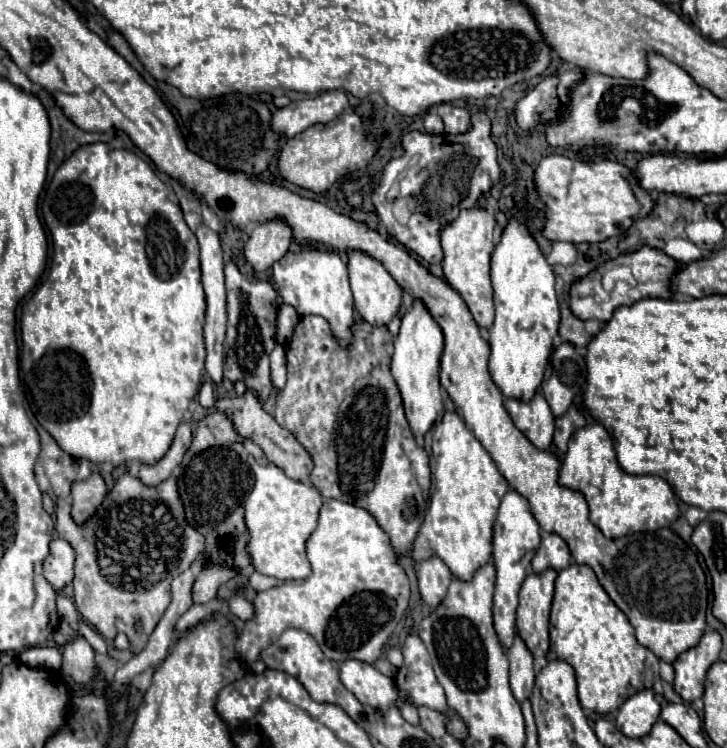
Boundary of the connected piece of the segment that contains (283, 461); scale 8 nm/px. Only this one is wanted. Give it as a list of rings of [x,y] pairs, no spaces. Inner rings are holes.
[[[246,392],[240,398],[238,396],[234,396],[234,398],[220,398],[220,400],[216,400],[216,408],[230,418],[234,430],[242,438],[248,438],[248,440],[256,442],[264,450],[266,458],[272,464],[276,464],[288,478],[292,478],[296,482],[306,482],[308,480],[308,476],[310,476],[310,472],[314,468],[314,462],[310,460],[306,448],[288,430],[284,430],[270,414],[266,414],[262,410],[262,406],[260,406],[258,398],[254,396],[254,392]]]

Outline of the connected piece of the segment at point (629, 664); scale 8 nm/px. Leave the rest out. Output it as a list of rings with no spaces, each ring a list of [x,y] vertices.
[[[572,564],[558,572],[550,612],[550,648],[558,660],[574,668],[582,708],[600,714],[618,710],[630,696],[652,688],[660,678],[660,660],[636,640],[624,612],[600,586],[594,570],[584,564]]]

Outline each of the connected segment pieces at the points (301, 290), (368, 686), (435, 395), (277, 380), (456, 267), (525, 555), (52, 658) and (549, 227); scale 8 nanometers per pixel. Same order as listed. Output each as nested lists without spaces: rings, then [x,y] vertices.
[[[300,250],[288,252],[274,266],[274,282],[282,300],[296,308],[300,316],[318,314],[328,320],[330,330],[342,348],[352,344],[352,326],[354,326],[354,300],[348,282],[346,264],[336,252],[322,250]]]
[[[348,660],[340,664],[340,680],[362,704],[378,710],[386,710],[396,704],[398,692],[392,678],[384,676],[366,662]]]
[[[414,302],[412,310],[408,310],[402,318],[400,334],[394,340],[394,356],[392,356],[392,376],[400,388],[406,418],[414,436],[424,436],[432,428],[436,418],[442,414],[442,394],[438,380],[442,346],[444,336],[440,326],[432,320],[424,304]]]
[[[278,344],[270,356],[270,378],[276,390],[282,390],[286,384],[286,360],[284,360],[284,348]]]
[[[482,208],[462,210],[460,216],[442,232],[442,250],[444,250],[444,278],[448,284],[458,290],[464,298],[468,310],[474,316],[474,322],[480,328],[490,328],[494,322],[494,306],[492,306],[492,285],[490,278],[490,262],[494,250],[494,216]]]
[[[510,490],[498,510],[496,524],[494,524],[494,536],[492,536],[492,558],[496,566],[496,592],[494,592],[494,630],[500,638],[500,644],[504,650],[512,646],[512,640],[516,636],[516,608],[518,608],[518,592],[526,578],[526,570],[530,566],[532,556],[536,554],[540,546],[540,526],[534,520],[528,500],[518,494],[516,490]]]
[[[28,648],[18,654],[18,660],[32,668],[58,668],[62,654],[56,648]]]
[[[550,154],[534,168],[534,186],[546,206],[542,236],[556,242],[602,242],[610,236],[620,236],[634,222],[640,204],[626,178],[620,174],[622,164],[598,158],[580,160],[562,154]]]

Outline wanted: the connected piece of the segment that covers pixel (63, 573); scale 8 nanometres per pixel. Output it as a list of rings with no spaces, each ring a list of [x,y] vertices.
[[[52,540],[50,556],[44,560],[44,576],[56,592],[64,590],[74,580],[74,552],[66,540]]]

